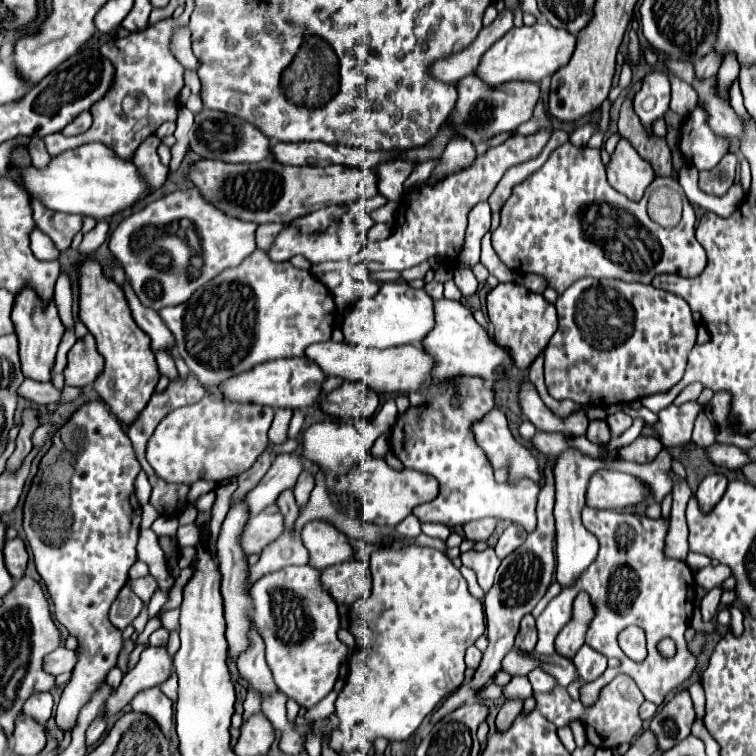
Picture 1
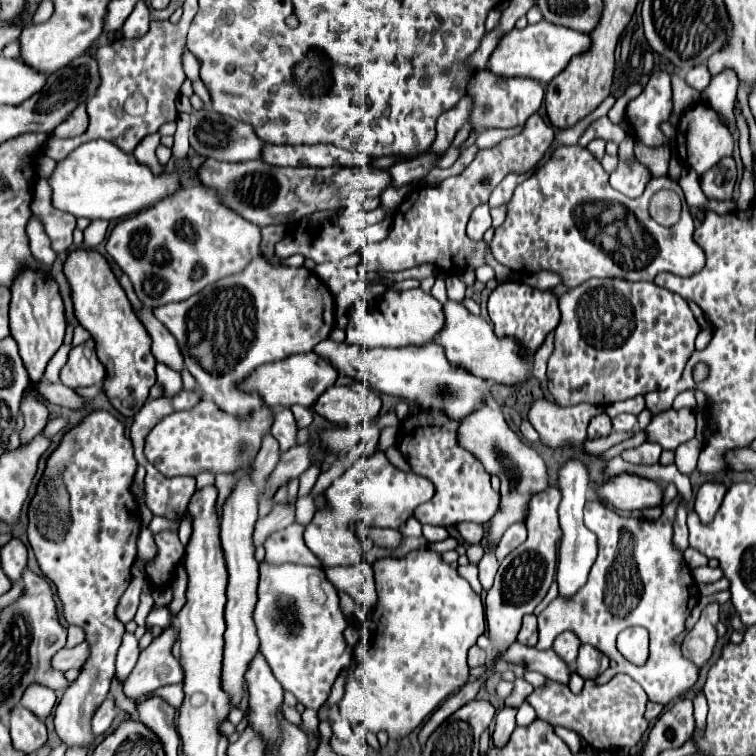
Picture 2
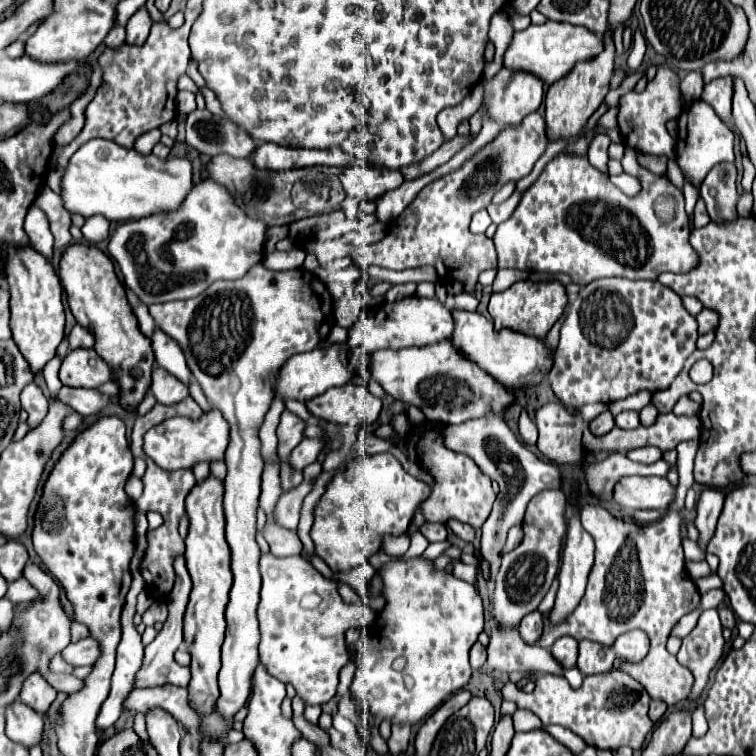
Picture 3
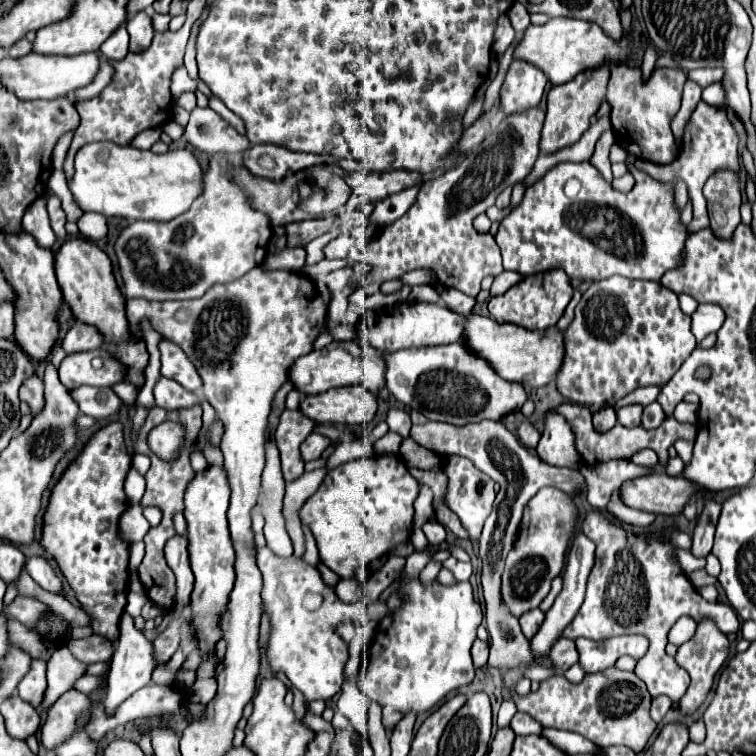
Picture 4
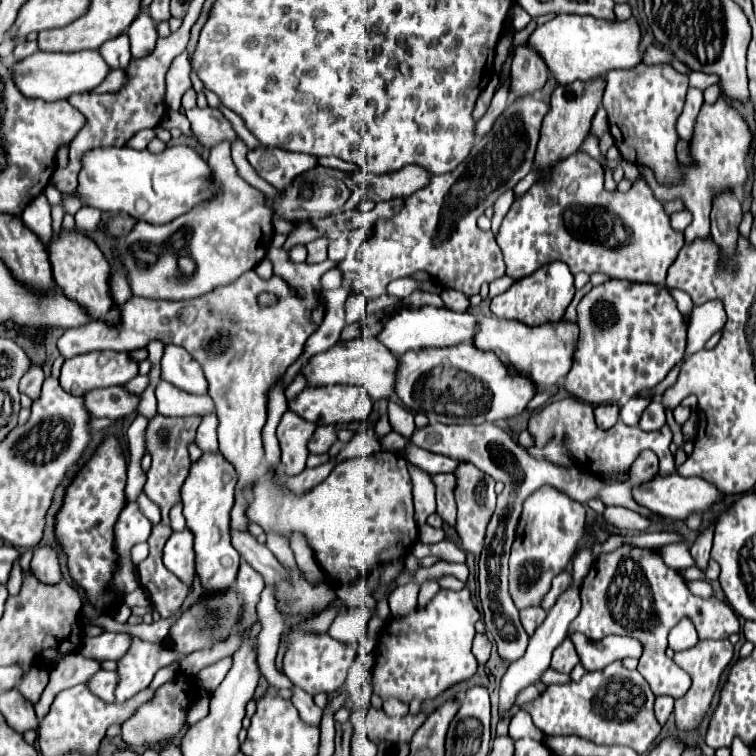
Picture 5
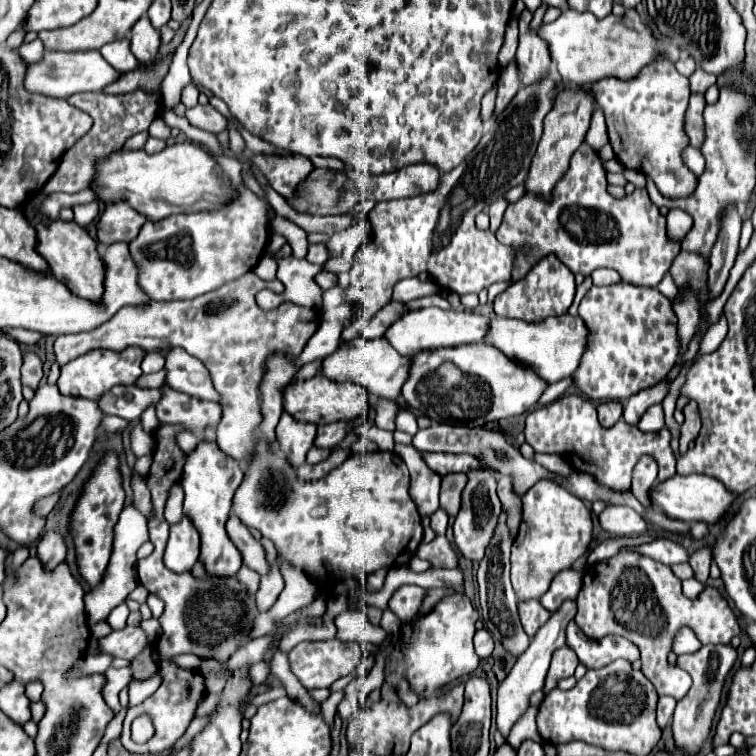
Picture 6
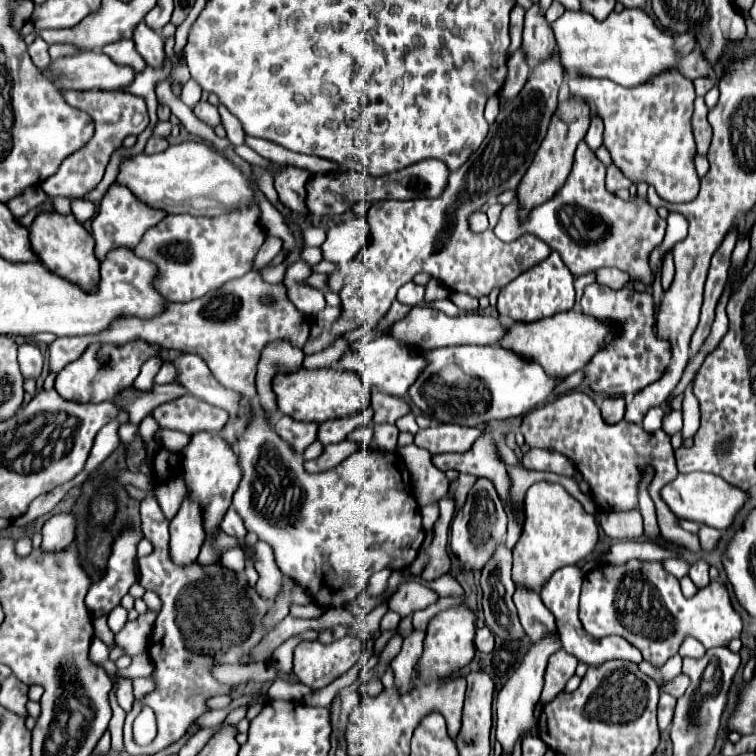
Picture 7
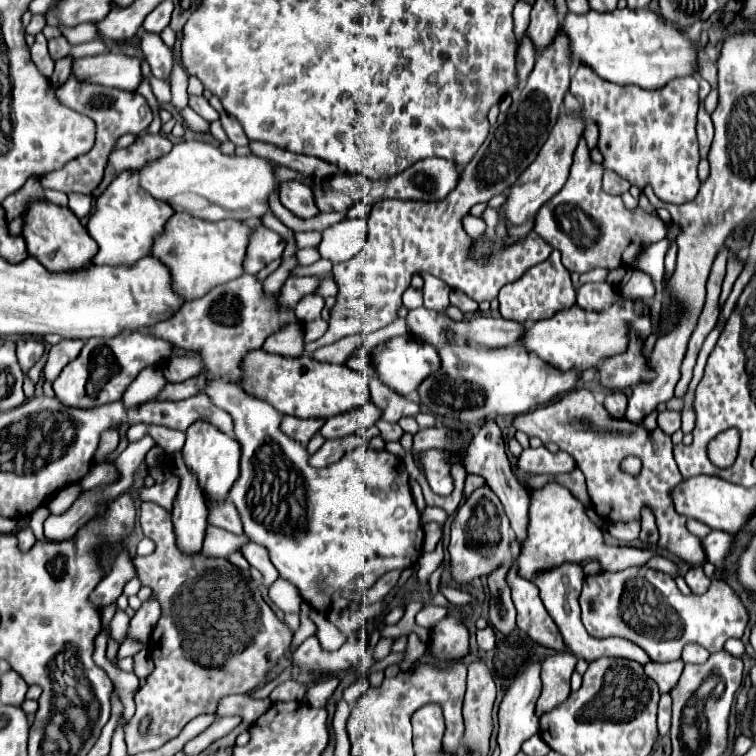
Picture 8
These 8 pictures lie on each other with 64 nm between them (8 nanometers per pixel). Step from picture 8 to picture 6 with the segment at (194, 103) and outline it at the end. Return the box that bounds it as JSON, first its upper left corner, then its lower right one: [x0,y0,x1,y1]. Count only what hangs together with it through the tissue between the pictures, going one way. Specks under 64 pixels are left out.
[186,104,228,134]

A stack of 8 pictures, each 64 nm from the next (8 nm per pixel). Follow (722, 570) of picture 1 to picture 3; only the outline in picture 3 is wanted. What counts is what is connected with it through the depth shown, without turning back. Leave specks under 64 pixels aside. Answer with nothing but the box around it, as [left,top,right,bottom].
[686,562,714,580]

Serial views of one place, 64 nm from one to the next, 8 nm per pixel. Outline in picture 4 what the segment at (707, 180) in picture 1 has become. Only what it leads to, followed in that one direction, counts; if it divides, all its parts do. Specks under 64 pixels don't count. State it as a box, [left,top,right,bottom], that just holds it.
[704,170,740,238]

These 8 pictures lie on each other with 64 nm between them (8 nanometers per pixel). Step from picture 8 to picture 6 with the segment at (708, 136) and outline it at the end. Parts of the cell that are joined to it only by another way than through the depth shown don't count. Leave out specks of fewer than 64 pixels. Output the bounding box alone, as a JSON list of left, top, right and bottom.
[684,92,704,148]

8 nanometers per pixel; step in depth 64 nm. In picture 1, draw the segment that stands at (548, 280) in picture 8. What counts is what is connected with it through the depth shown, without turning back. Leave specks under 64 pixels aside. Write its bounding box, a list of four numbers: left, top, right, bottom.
[488,282,558,370]

